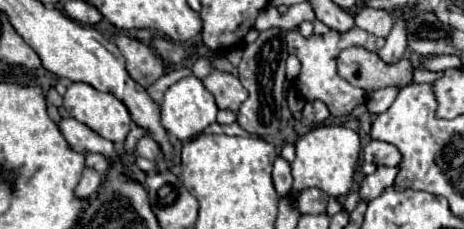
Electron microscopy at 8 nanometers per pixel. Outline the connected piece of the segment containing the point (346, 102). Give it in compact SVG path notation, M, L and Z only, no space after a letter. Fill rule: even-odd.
M359 27L351 29L351 33L329 31L327 35L311 35L311 37L303 37L295 29L287 33L287 49L289 49L289 53L297 55L297 59L301 61L301 73L295 79L297 91L307 101L321 99L329 107L331 115L335 115L335 117L349 115L357 105L365 103L365 91L359 89L359 87L349 85L347 81L343 81L337 75L337 67L335 67L335 57L339 55L339 51L343 51L347 47L353 47L353 45L381 45L383 47L385 39L375 37L375 35L371 35L371 33L367 33L367 31L359 29Z

